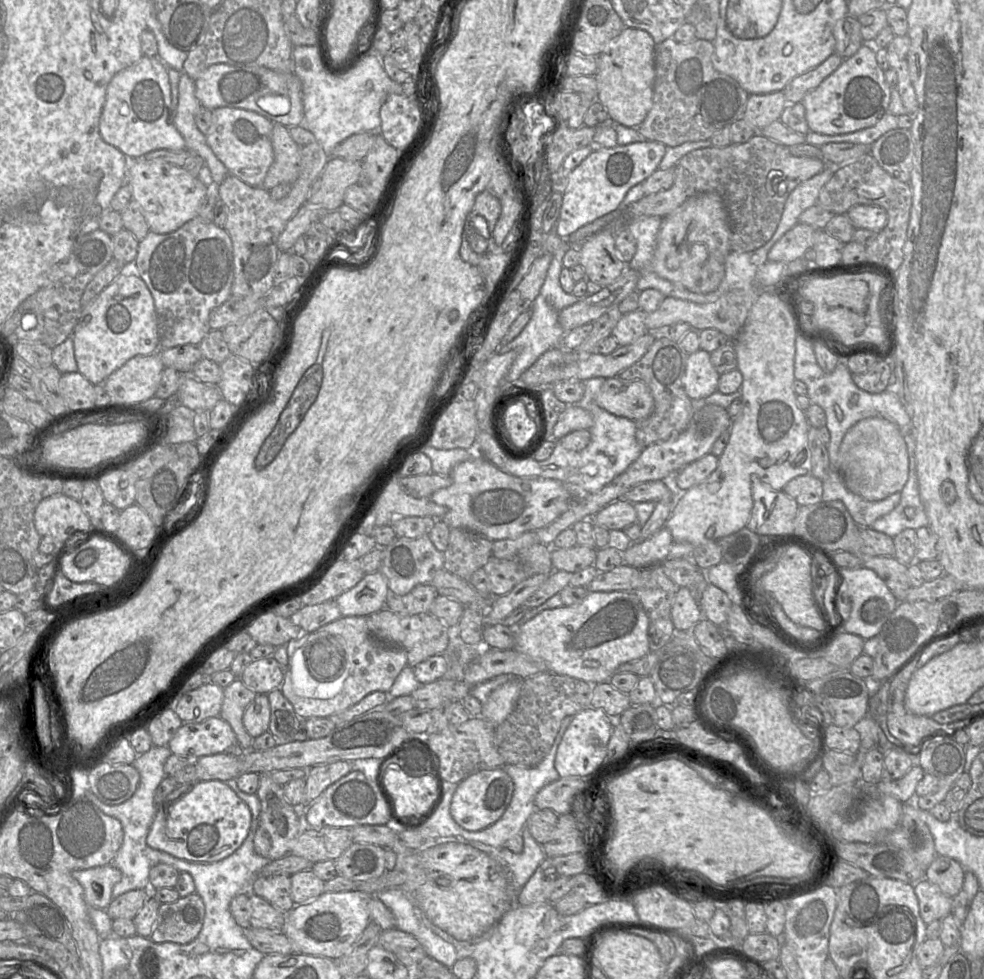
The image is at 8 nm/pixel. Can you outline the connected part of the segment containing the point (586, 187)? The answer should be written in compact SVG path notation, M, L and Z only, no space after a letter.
M641 141L592 151L568 176L557 221L558 236L566 239L586 224L617 210L629 189L659 168L666 147L659 141Z

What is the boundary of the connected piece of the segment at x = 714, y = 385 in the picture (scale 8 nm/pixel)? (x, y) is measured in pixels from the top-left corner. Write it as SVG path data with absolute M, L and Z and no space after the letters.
M699 349L689 354L683 375L683 388L691 400L706 398L718 391L720 374L710 360L710 353Z

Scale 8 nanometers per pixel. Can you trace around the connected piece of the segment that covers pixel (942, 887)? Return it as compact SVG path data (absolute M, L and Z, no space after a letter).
M938 855L928 866L924 878L949 897L956 896L964 882L965 869L956 860Z

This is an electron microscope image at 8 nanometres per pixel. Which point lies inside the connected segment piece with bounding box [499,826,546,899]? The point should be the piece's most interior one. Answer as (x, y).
(522, 865)

